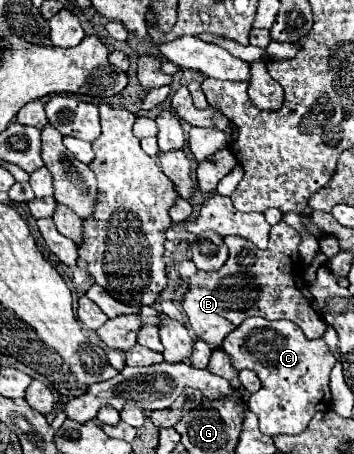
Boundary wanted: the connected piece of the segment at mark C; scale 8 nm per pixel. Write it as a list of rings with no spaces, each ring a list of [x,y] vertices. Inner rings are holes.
[[[259,316],[247,318],[225,338],[223,350],[231,356],[237,370],[247,368],[259,374],[263,386],[259,392],[251,394],[247,404],[257,414],[263,434],[299,434],[307,428],[317,410],[331,406],[329,374],[337,358],[323,340],[305,338],[295,322],[271,322]]]

